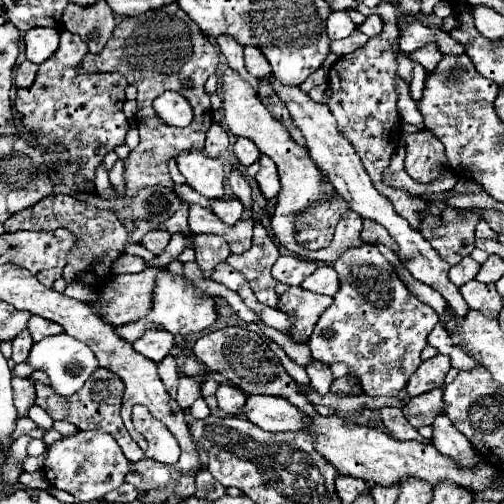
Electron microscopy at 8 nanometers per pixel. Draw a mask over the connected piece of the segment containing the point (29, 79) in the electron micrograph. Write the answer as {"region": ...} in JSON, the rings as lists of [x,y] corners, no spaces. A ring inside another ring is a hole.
{"region":[[[23,60],[17,68],[17,76],[15,76],[15,86],[17,88],[27,88],[33,84],[33,78],[35,78],[35,72],[37,72],[37,66],[29,60]]]}

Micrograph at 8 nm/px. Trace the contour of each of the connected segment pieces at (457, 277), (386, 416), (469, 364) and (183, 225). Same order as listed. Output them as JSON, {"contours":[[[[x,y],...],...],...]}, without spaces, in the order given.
{"contours":[[[[465,256],[457,266],[451,266],[451,270],[449,270],[449,280],[451,280],[455,286],[461,286],[463,282],[473,280],[477,272],[479,272],[479,264],[477,264],[471,256]]],[[[383,406],[383,408],[379,410],[379,414],[381,414],[381,420],[383,420],[385,428],[387,428],[395,438],[399,438],[399,440],[429,442],[429,440],[423,440],[421,434],[419,434],[413,426],[407,424],[407,420],[405,420],[401,408],[397,408],[397,406]]],[[[449,346],[449,358],[451,358],[451,366],[455,366],[457,370],[471,370],[477,364],[471,356],[463,354],[463,350],[459,350],[459,346]]],[[[183,204],[183,210],[179,210],[179,214],[175,214],[173,218],[169,218],[167,222],[163,222],[163,226],[159,226],[161,230],[167,230],[169,234],[175,234],[175,232],[191,232],[189,230],[189,224],[187,224],[187,214],[189,214],[189,206]]]]}

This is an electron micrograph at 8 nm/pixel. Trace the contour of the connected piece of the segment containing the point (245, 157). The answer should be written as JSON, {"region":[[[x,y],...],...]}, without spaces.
{"region":[[[237,138],[235,142],[235,156],[239,160],[241,166],[249,166],[253,164],[257,158],[259,158],[259,148],[253,140],[247,140],[247,138]]]}

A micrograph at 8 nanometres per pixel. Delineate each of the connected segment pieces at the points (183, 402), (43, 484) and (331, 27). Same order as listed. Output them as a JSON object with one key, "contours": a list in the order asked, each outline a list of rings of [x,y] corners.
{"contours":[[[[180,376],[176,401],[182,409],[190,408],[201,396],[201,382],[195,377]]],[[[23,472],[23,474],[19,476],[19,486],[23,486],[23,488],[47,490],[51,484],[47,482],[47,478],[43,478],[43,472],[35,472],[35,474],[27,474],[27,472]]],[[[345,10],[331,12],[331,16],[327,18],[327,34],[329,34],[331,40],[343,40],[353,30],[355,30],[355,24],[353,24],[353,20],[349,18],[349,14]]]]}

